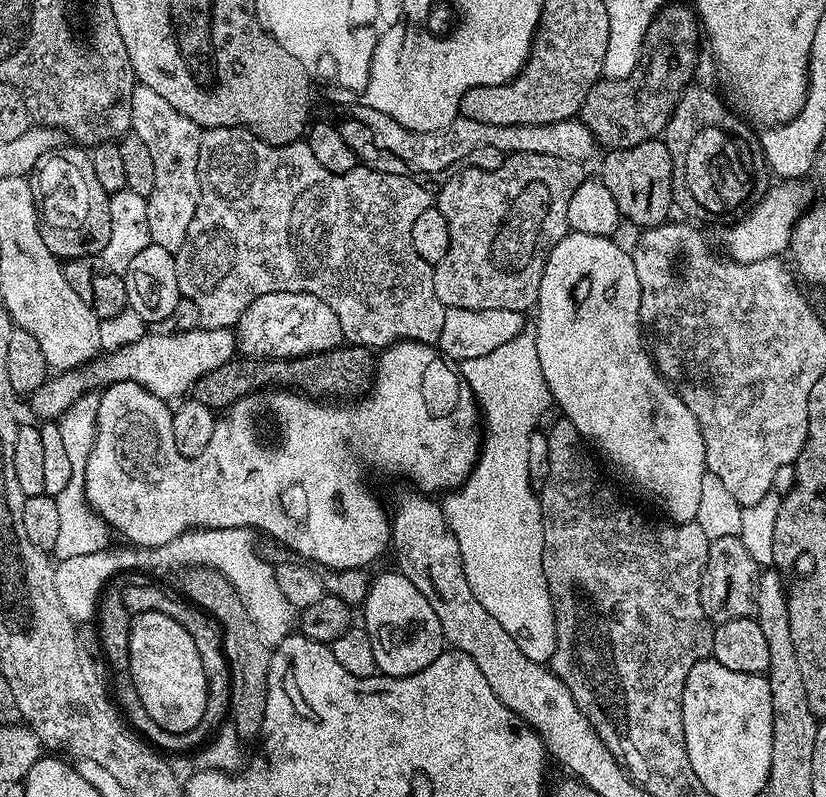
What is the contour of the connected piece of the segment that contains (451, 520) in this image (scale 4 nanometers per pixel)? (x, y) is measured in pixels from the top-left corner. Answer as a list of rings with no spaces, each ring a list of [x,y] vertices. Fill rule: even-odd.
[[[535,331],[520,332],[518,338],[498,346],[498,350],[490,350],[490,354],[482,354],[482,358],[463,361],[458,371],[476,396],[484,429],[480,457],[471,474],[459,488],[443,497],[444,517],[454,538],[458,538],[466,582],[470,582],[470,590],[474,590],[474,598],[478,598],[478,602],[486,606],[486,614],[492,615],[502,630],[518,642],[518,650],[522,650],[526,658],[547,665],[556,649],[556,627],[554,606],[546,586],[546,574],[542,570],[544,519],[540,513],[540,497],[530,474],[530,438],[539,425],[536,423],[540,415],[554,401],[546,386],[546,378],[542,376],[542,362],[538,362]]]

